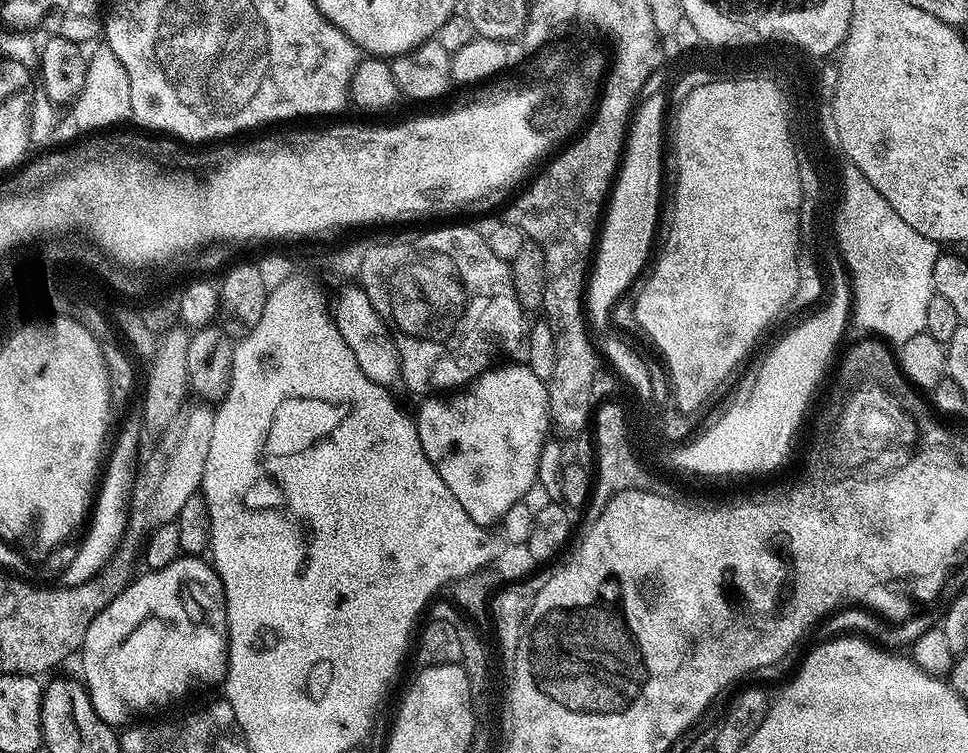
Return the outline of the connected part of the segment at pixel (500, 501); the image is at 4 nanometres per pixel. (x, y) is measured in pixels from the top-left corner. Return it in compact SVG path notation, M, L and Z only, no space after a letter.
M504 362L481 372L463 390L445 396L429 395L419 401L420 409L414 412L418 438L422 442L422 450L426 450L426 458L434 470L442 474L442 482L450 486L450 494L458 498L462 510L466 510L474 522L485 526L499 525L506 510L521 503L527 497L524 495L532 487L537 487L540 455L550 433L547 383L540 380L527 363L512 363L516 362Z

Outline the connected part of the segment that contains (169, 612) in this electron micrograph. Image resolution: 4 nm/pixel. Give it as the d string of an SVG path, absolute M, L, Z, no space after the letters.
M181 554L170 566L162 566L145 571L145 576L137 575L130 584L101 613L97 614L86 630L83 647L78 652L80 664L84 667L82 683L88 689L88 697L102 722L113 726L124 726L129 723L131 716L139 712L152 712L155 708L164 708L175 700L183 698L187 692L195 688L208 688L211 684L223 685L224 677L228 674L228 615L226 614L226 594L215 567L207 559L196 554Z

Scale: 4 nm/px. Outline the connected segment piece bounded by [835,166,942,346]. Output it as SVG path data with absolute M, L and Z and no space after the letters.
M858 166L848 169L847 199L844 199L843 212L836 221L836 241L839 255L844 258L847 271L850 273L850 308L854 313L854 320L865 328L864 332L887 342L892 346L899 346L906 342L906 338L914 338L914 334L926 329L926 306L934 299L932 279L934 278L934 264L942 254L941 245L936 241L918 234L900 217L882 198L874 186L858 170Z

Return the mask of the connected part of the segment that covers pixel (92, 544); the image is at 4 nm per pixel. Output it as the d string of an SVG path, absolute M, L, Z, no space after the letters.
M128 418L123 421L124 429L120 432L120 437L116 440L116 449L110 452L107 460L112 464L112 476L102 476L108 481L108 488L104 488L104 500L96 497L96 507L100 512L92 509L96 513L96 527L87 525L82 538L87 540L88 544L79 541L79 545L84 547L84 552L77 550L80 554L80 560L73 562L69 568L62 573L62 584L66 587L74 587L86 583L88 579L94 578L96 574L103 570L108 560L115 554L116 548L120 545L124 530L128 522L129 493L133 486L134 473L138 468L138 457L136 451L140 448L140 432L142 433L142 424L139 419Z

